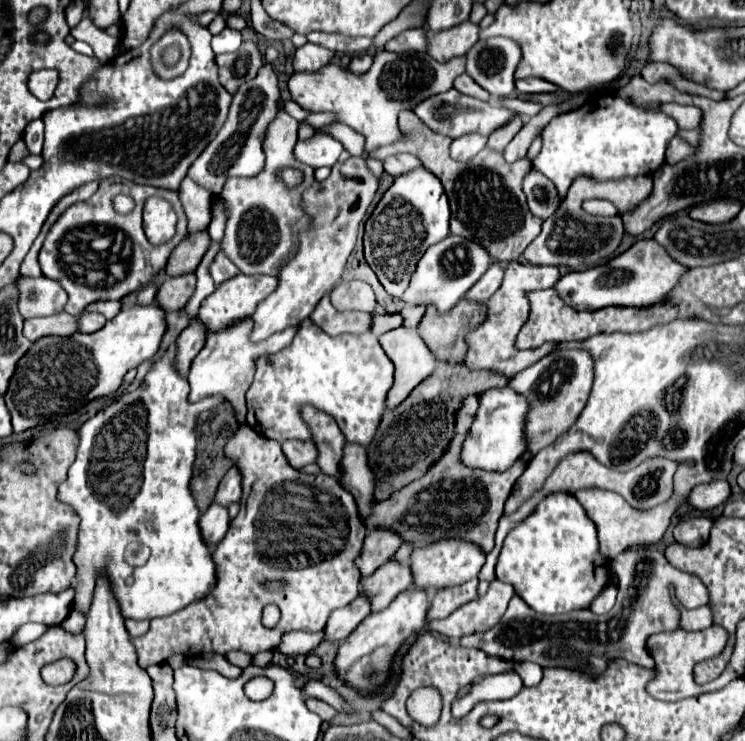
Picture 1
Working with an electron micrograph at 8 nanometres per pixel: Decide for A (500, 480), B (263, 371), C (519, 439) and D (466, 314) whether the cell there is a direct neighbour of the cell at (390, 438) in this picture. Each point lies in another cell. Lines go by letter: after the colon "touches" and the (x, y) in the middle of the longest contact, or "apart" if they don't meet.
A: touches (437, 459)
B: touches (377, 427)
C: touches (492, 387)
D: touches (450, 363)

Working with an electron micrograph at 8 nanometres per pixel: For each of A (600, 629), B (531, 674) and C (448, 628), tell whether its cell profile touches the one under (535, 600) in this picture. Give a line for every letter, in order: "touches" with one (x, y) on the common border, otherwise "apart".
A: touches (545, 613)
B: apart
C: touches (506, 583)

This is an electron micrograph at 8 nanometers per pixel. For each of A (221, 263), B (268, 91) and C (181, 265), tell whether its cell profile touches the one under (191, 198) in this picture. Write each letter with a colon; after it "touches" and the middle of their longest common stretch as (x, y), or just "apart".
A: apart
B: touches (200, 185)
C: touches (197, 232)

